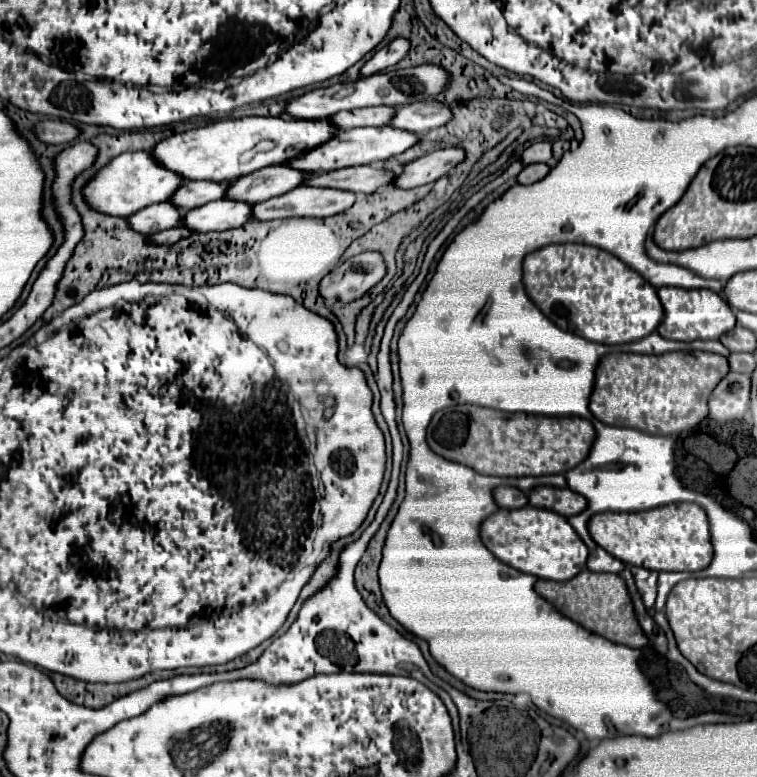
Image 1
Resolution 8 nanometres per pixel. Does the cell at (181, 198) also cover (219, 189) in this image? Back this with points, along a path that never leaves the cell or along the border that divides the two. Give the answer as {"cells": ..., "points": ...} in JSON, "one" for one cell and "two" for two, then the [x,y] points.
{"cells":"one","points":[[200,193]]}

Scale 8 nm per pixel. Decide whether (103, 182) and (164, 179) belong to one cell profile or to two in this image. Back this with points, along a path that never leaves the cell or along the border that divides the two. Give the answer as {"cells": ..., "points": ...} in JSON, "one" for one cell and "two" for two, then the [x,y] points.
{"cells":"one","points":[[135,184],[160,187]]}

